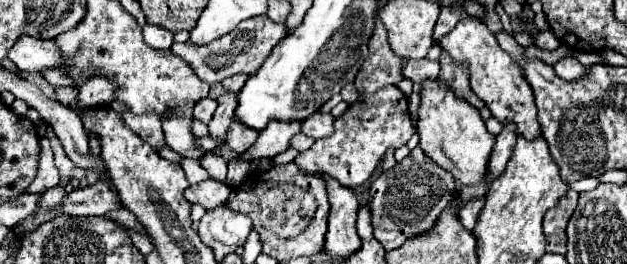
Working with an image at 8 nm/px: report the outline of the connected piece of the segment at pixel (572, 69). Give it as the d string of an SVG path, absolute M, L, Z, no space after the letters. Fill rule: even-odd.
M572 56L562 58L558 64L554 64L554 72L566 82L576 82L580 78L586 78L586 68Z

